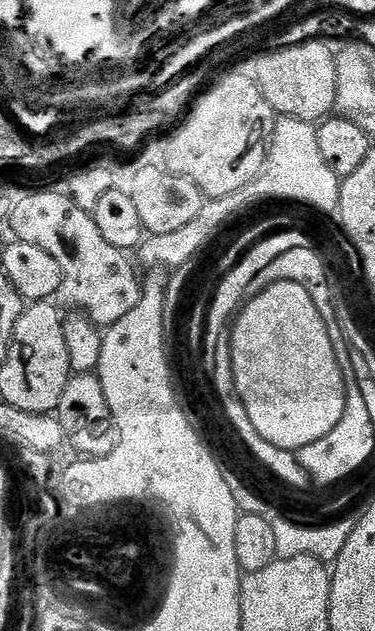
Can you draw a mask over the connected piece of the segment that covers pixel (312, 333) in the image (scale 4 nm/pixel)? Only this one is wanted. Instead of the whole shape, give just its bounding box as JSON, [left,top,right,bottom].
[228,281,348,451]

